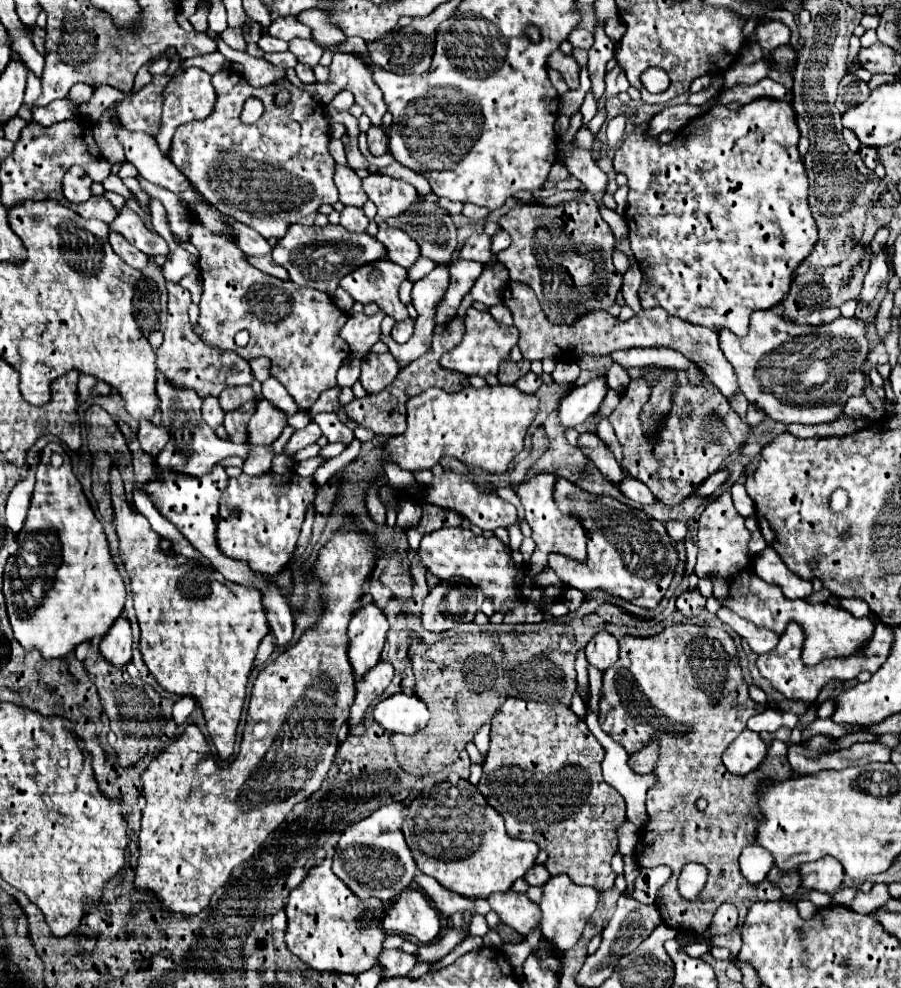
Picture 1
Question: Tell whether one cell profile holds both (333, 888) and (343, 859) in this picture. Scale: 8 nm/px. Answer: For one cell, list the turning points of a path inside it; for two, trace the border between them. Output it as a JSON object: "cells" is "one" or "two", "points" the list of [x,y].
{"cells":"two","points":[[332,859],[334,875],[341,879],[348,886],[348,889],[356,894],[356,897],[359,897],[361,900],[376,898],[386,905]]}

